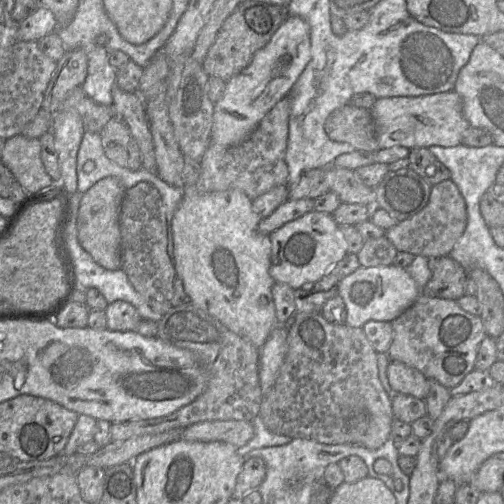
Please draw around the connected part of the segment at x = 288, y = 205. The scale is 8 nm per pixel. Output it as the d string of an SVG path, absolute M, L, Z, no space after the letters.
M301 198L297 200L287 199L271 215L263 218L258 224L258 231L264 235L270 235L284 224L293 221L304 214L313 211L314 199Z

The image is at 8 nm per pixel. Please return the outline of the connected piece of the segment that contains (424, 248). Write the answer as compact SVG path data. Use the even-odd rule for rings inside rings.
M447 179L432 186L429 201L421 211L386 230L385 236L399 252L437 258L450 254L466 229L467 220L465 199L454 181Z

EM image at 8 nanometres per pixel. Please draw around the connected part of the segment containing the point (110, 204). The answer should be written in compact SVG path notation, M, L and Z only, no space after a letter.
M109 176L99 180L83 193L80 201L77 217L78 242L97 264L107 270L121 268L119 214L125 191L118 178Z

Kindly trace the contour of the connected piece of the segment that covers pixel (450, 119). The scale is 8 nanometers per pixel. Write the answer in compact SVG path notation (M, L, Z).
M454 91L423 96L378 98L370 110L378 147L403 146L409 149L432 145L452 147L461 144L470 124L463 115L460 96Z

